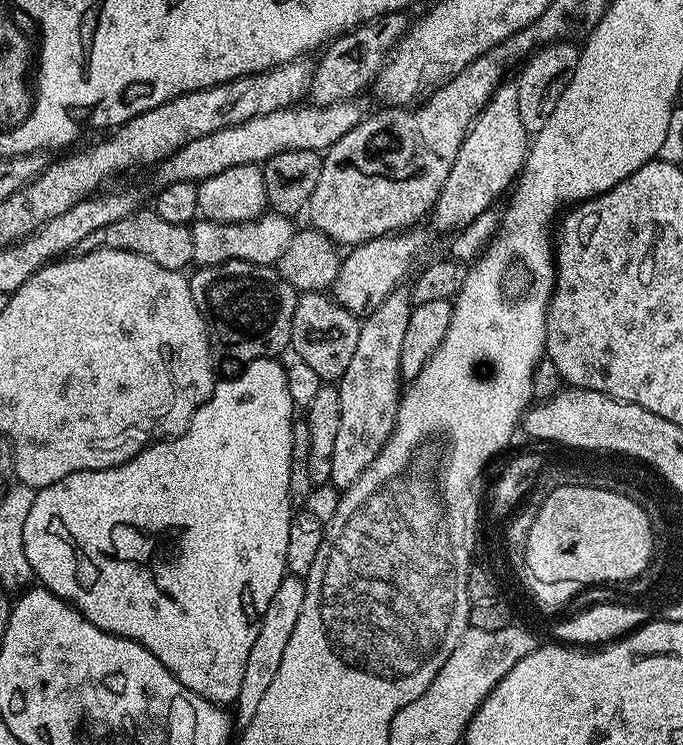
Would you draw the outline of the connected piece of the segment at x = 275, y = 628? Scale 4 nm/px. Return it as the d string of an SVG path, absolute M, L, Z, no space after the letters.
M286 574L274 592L266 608L266 614L260 623L258 635L254 638L253 649L246 660L246 671L242 674L242 686L238 686L238 698L234 705L234 720L237 725L243 726L254 718L261 699L266 695L266 689L271 686L274 677L282 662L283 651L290 642L294 627L298 624L298 614L302 614L302 602L306 598L306 586L299 576Z

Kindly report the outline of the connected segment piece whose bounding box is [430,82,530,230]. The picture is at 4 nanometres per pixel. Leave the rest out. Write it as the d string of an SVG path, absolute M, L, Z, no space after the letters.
M512 82L499 84L496 93L466 134L462 150L458 150L458 158L454 158L454 166L450 166L450 178L446 178L446 186L442 186L436 206L430 213L431 219L451 230L465 228L477 220L493 207L492 203L504 191L507 193L513 187L528 161L529 147L530 134L526 126L522 126L516 85Z

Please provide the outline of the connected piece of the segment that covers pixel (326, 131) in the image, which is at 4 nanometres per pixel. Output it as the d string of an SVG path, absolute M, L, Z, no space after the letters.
M356 98L337 104L304 102L299 106L274 110L270 114L258 114L258 118L250 118L250 122L226 126L222 130L214 130L214 134L194 138L194 142L170 154L155 169L155 187L162 189L174 182L199 182L214 178L214 174L222 174L222 170L230 170L230 166L263 165L264 161L274 158L274 154L282 154L282 150L314 150L323 153L334 146L334 142L338 142L346 130L358 126L358 122L364 119L366 109L360 102Z

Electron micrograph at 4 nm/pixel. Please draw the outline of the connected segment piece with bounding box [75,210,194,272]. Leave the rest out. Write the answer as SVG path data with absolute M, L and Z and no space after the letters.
M154 210L144 211L134 211L118 222L110 222L110 226L102 226L102 230L94 230L94 234L89 234L87 238L82 238L82 242L78 242L75 251L83 254L97 252L103 248L126 250L150 258L166 270L179 272L187 269L192 264L192 255L194 254L194 238L191 227L178 222L166 222L166 218L158 218L158 214Z

